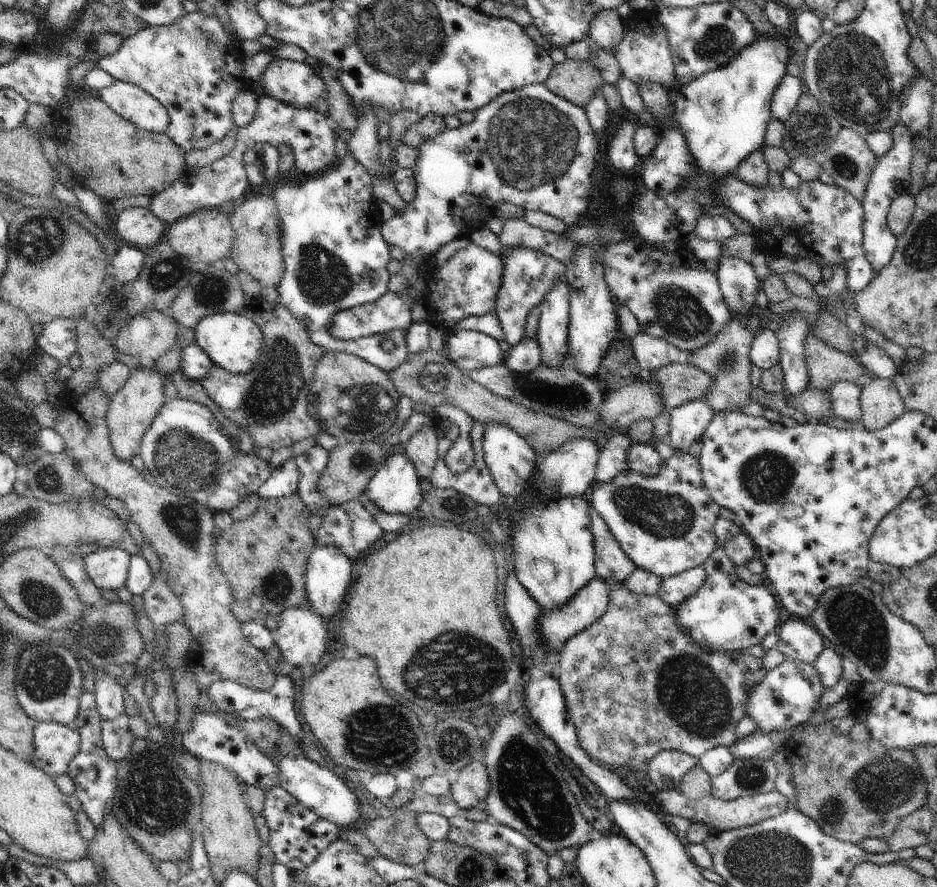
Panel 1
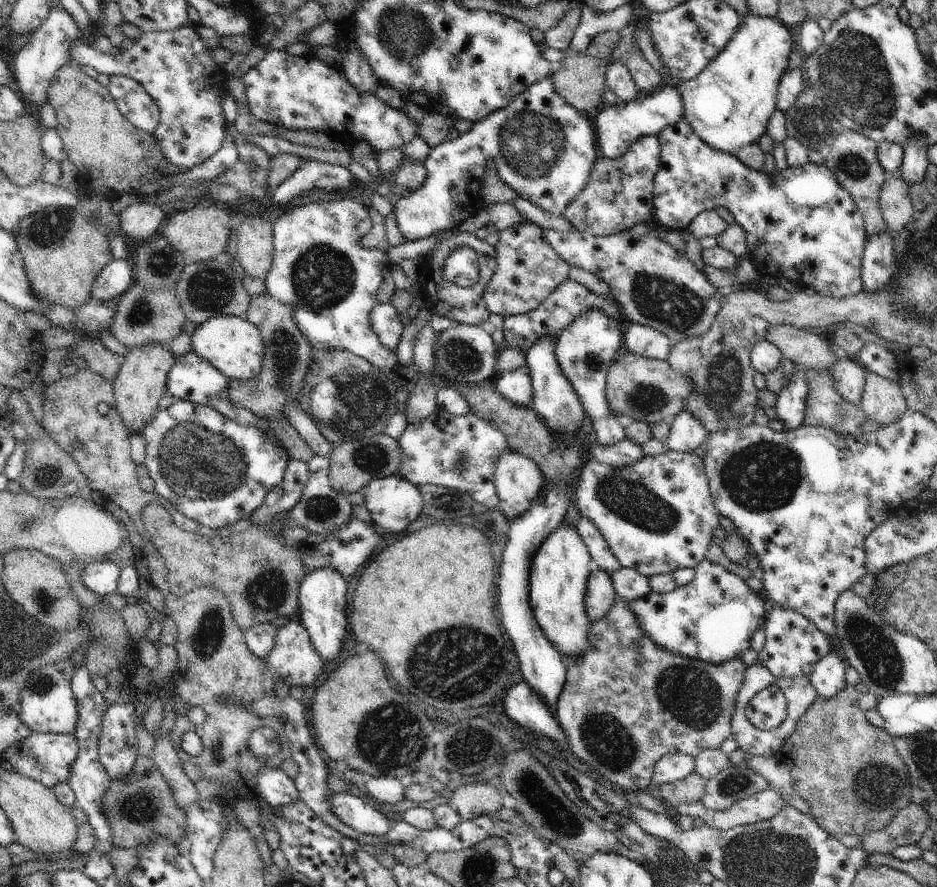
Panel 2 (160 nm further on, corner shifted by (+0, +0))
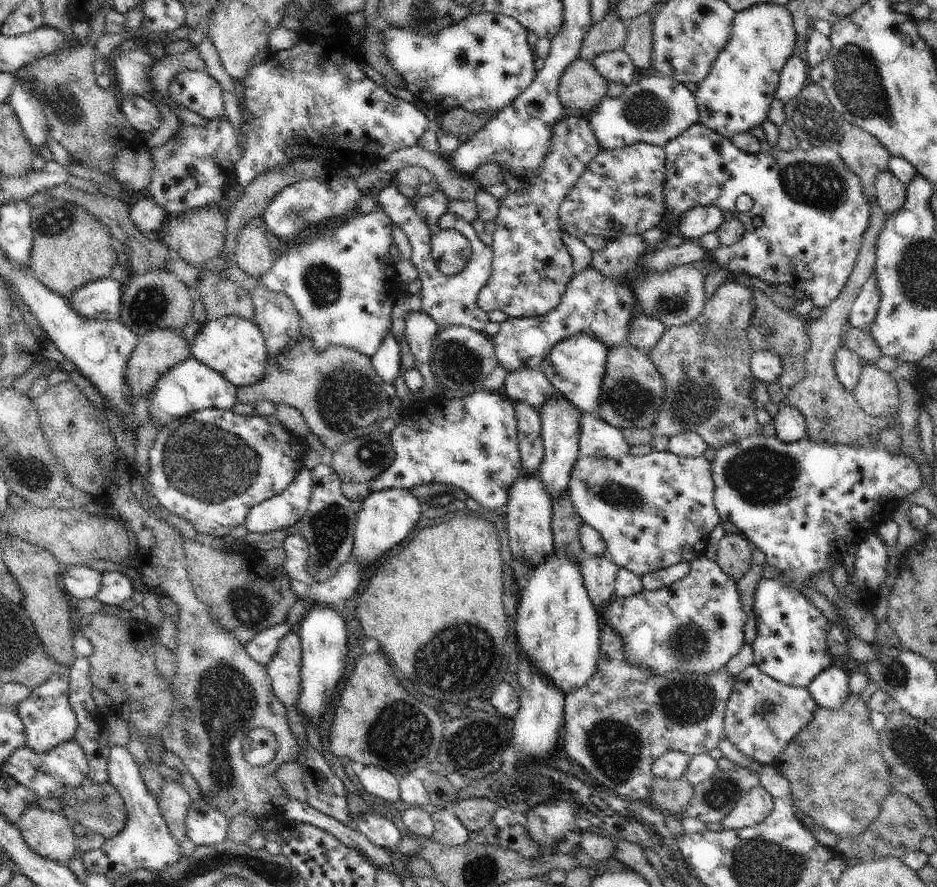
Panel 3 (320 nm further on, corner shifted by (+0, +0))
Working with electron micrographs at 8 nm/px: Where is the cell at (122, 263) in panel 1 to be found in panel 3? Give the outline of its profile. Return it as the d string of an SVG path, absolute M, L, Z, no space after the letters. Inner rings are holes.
M112 277L98 279L76 289L66 300L69 307L87 319L118 319L124 285Z

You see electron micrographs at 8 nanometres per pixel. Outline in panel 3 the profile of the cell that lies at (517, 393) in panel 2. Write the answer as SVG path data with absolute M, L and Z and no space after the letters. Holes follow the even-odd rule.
M514 403L517 418L519 451L521 454L522 472L538 477L540 465L545 453L542 438L542 425L539 414L528 403Z

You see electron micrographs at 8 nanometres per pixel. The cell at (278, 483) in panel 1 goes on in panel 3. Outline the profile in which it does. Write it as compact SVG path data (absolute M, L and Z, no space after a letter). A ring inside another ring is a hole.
M302 467L292 484L278 496L261 502L258 506L252 507L244 521L244 526L250 533L269 533L294 526L304 516L313 493L313 474L311 470Z

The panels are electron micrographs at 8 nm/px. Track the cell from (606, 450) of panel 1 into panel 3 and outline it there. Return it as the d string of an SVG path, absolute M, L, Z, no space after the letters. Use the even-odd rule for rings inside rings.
M574 335L557 342L538 369L544 373L551 385L578 409L599 417L599 396L609 350L605 344L590 335Z

